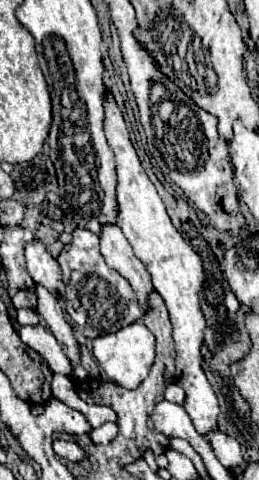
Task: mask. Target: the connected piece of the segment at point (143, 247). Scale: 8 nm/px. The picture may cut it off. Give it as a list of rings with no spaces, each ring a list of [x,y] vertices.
[[[107,90],[103,96],[105,106],[105,118],[103,118],[103,130],[107,136],[107,144],[115,154],[115,172],[117,172],[117,208],[119,208],[119,220],[123,234],[127,236],[129,244],[133,246],[135,256],[145,264],[147,272],[151,274],[155,290],[163,296],[171,324],[173,324],[173,340],[175,340],[175,360],[177,360],[177,372],[175,382],[185,390],[187,402],[185,410],[191,416],[195,428],[199,434],[205,436],[205,432],[217,428],[217,414],[219,414],[219,402],[217,396],[201,368],[201,354],[199,348],[203,344],[203,330],[205,330],[205,318],[199,308],[199,292],[205,282],[203,264],[197,252],[183,240],[183,236],[177,232],[177,228],[171,224],[169,214],[165,212],[165,204],[157,194],[155,184],[149,180],[147,172],[143,170],[137,152],[129,140],[129,130],[125,126],[123,114],[113,98],[113,94]]]

